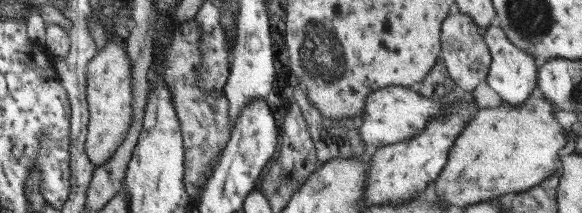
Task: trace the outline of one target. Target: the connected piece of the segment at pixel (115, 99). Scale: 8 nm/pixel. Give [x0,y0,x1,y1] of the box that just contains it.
[84,39,134,167]

